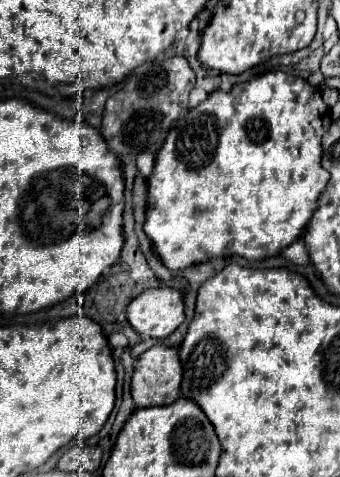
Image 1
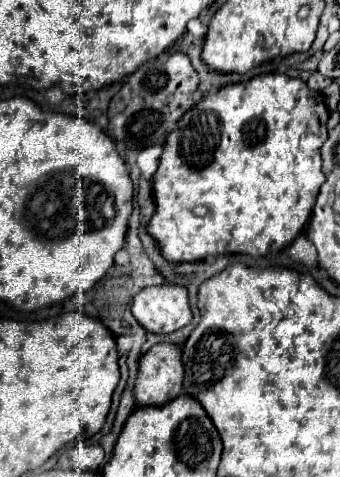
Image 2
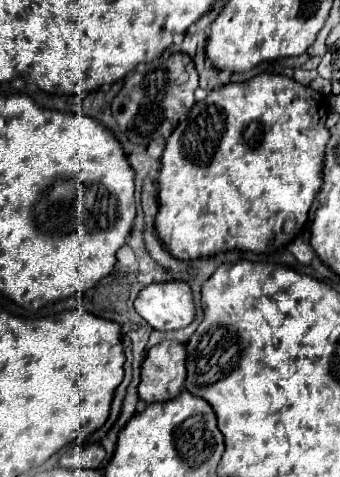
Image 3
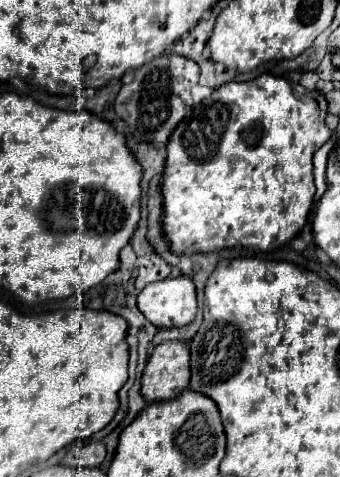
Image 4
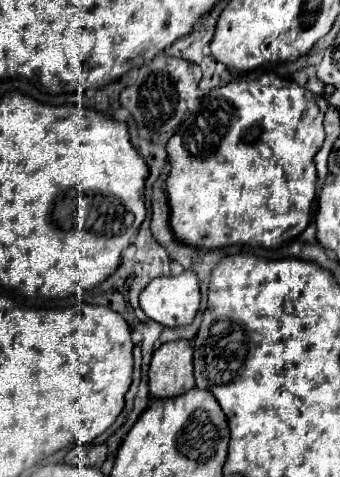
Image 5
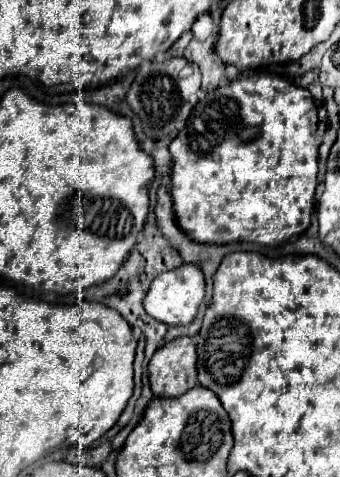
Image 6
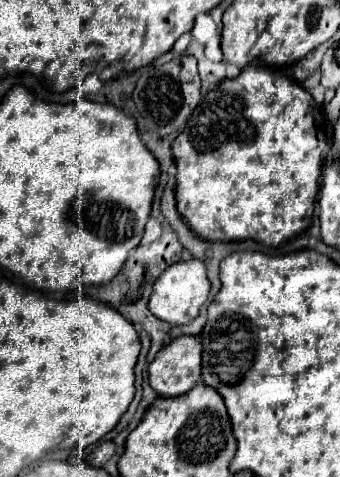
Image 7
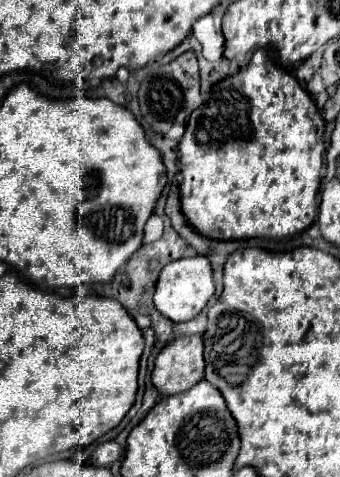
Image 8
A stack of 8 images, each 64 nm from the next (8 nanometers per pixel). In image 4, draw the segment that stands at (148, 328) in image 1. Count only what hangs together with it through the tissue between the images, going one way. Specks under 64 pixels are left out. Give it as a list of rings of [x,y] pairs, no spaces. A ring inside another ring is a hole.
[[[186,276],[148,284],[138,294],[138,310],[156,328],[180,328],[196,316],[196,288]]]

